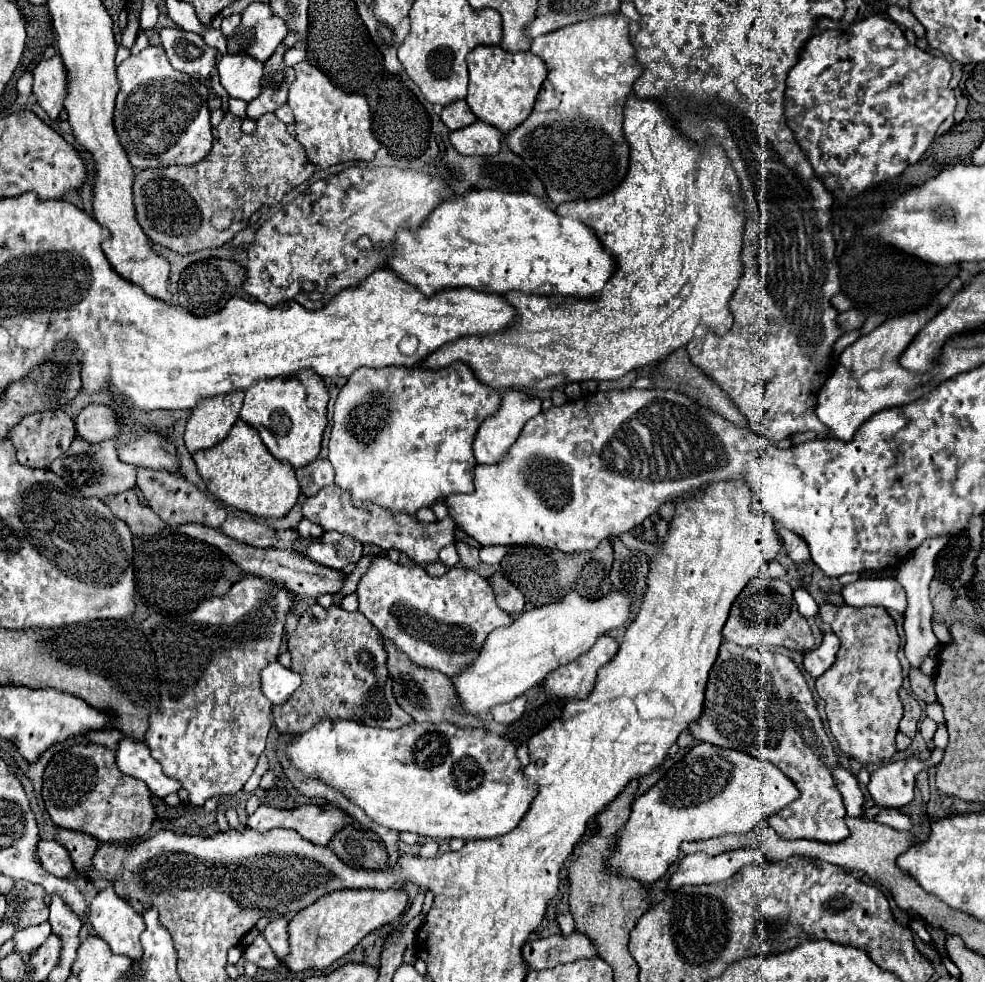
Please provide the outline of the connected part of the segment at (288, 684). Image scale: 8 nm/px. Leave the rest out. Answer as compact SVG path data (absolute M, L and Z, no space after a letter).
M279 661L269 663L261 671L263 693L273 705L283 705L299 689L299 685L301 677L291 669L285 669Z

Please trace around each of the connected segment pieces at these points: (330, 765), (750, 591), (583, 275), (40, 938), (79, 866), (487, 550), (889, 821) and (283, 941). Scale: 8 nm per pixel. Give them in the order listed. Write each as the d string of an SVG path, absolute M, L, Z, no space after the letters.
M321 719L309 731L305 731L301 735L295 735L287 743L285 755L287 755L289 763L295 769L299 769L305 777L319 779L321 783L333 787L347 801L351 801L353 805L361 807L367 813L367 817L371 817L375 823L379 823L379 825L383 825L387 829L393 829L397 833L409 831L409 833L417 833L417 835L423 835L423 837L431 837L435 841L453 839L453 837L459 837L459 839L465 839L465 841L467 839L491 839L491 837L505 835L511 829L515 829L515 825L521 821L521 815L527 813L527 809L531 805L531 799L535 797L535 783L529 783L523 777L523 769L519 769L519 761L515 757L515 745L511 741L507 741L501 735L491 733L491 731L463 729L463 727L457 727L453 723L439 723L439 725L433 725L433 723L411 723L411 725L401 727L397 731L387 731L387 729L379 729L379 727L367 727L363 723L349 721L349 719L335 719L335 721L333 719Z
M755 577L739 593L723 627L723 639L741 647L787 647L801 653L807 653L815 643L807 621L797 611L789 583L771 577Z
M471 191L441 203L429 219L417 229L399 229L395 255L389 259L391 269L407 283L421 289L423 295L435 295L451 287L471 287L485 293L505 295L509 291L523 291L527 295L563 295L577 299L591 299L603 293L603 287L617 269L597 235L577 219L559 217L547 203L529 193L505 191Z
M41 923L35 927L27 927L23 931L17 931L13 935L13 943L15 943L13 951L23 953L23 955L31 955L33 951L37 951L47 941L49 935L51 935L49 923Z
M57 829L57 841L61 841L63 847L69 851L77 873L87 877L91 871L91 861L93 861L93 855L97 851L99 841L91 835L67 831L67 829Z
M495 545L495 547L481 547L481 551L479 551L481 563L487 563L487 565L499 565L503 555L505 555L505 547L499 547L499 545Z
M883 809L883 811L879 811L875 815L875 821L877 823L883 823L883 825L889 825L893 829L901 829L901 831L903 829L911 829L915 825L907 815L899 813L897 809Z
M275 919L267 925L267 929L263 931L263 937L267 939L267 943L271 945L271 949L275 951L275 955L283 961L289 955L289 933L287 933L287 919Z

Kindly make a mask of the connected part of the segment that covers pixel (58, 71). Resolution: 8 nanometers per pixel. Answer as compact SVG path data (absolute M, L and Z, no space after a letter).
M55 55L53 59L43 59L35 67L33 77L35 77L33 93L37 97L37 103L45 109L45 113L51 119L57 119L65 107L63 103L65 103L67 85L69 85L63 59L59 55Z

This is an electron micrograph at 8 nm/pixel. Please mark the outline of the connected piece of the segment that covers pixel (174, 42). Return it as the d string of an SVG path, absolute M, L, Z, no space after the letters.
M179 27L161 29L161 41L173 69L195 79L211 79L217 69L217 49L209 47L201 35Z

